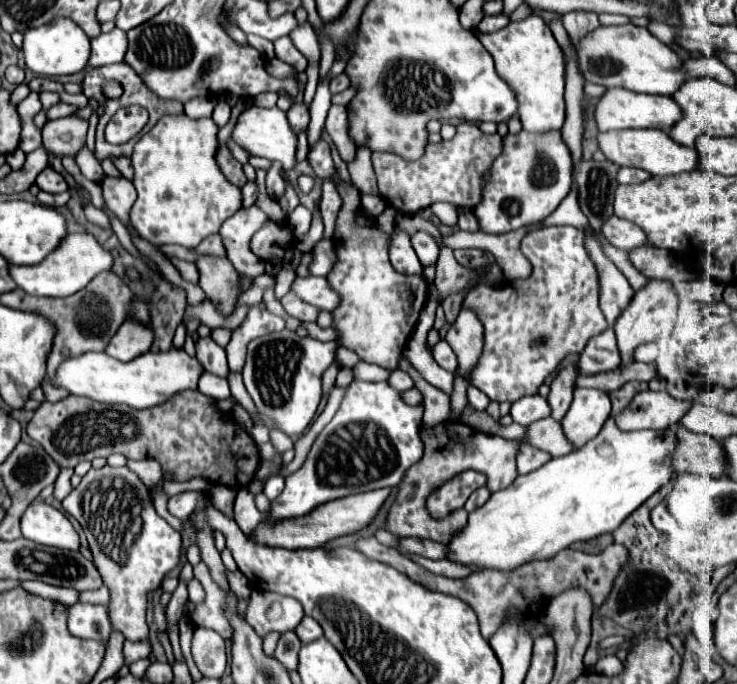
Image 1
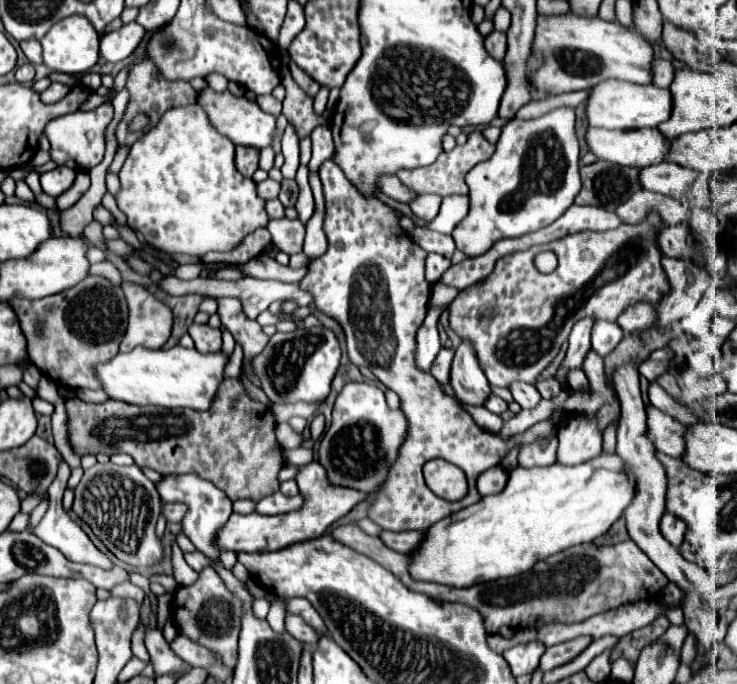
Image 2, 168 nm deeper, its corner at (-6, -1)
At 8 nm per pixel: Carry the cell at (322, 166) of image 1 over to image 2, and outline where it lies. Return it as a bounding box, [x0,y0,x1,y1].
[299,160,555,532]

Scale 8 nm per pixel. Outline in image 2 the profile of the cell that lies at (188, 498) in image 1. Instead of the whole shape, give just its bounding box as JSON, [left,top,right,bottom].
[163,504,185,522]

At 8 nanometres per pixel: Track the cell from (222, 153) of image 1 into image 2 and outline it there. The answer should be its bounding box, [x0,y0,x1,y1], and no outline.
[235,146,259,178]

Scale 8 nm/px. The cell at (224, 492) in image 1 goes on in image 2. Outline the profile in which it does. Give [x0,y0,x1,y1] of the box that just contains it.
[215,460,365,552]

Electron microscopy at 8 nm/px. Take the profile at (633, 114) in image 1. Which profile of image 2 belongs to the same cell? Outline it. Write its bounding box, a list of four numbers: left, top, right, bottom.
[585,80,671,130]

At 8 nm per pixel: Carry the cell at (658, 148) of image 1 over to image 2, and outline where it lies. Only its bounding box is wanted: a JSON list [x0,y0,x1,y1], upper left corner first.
[585,128,667,166]

